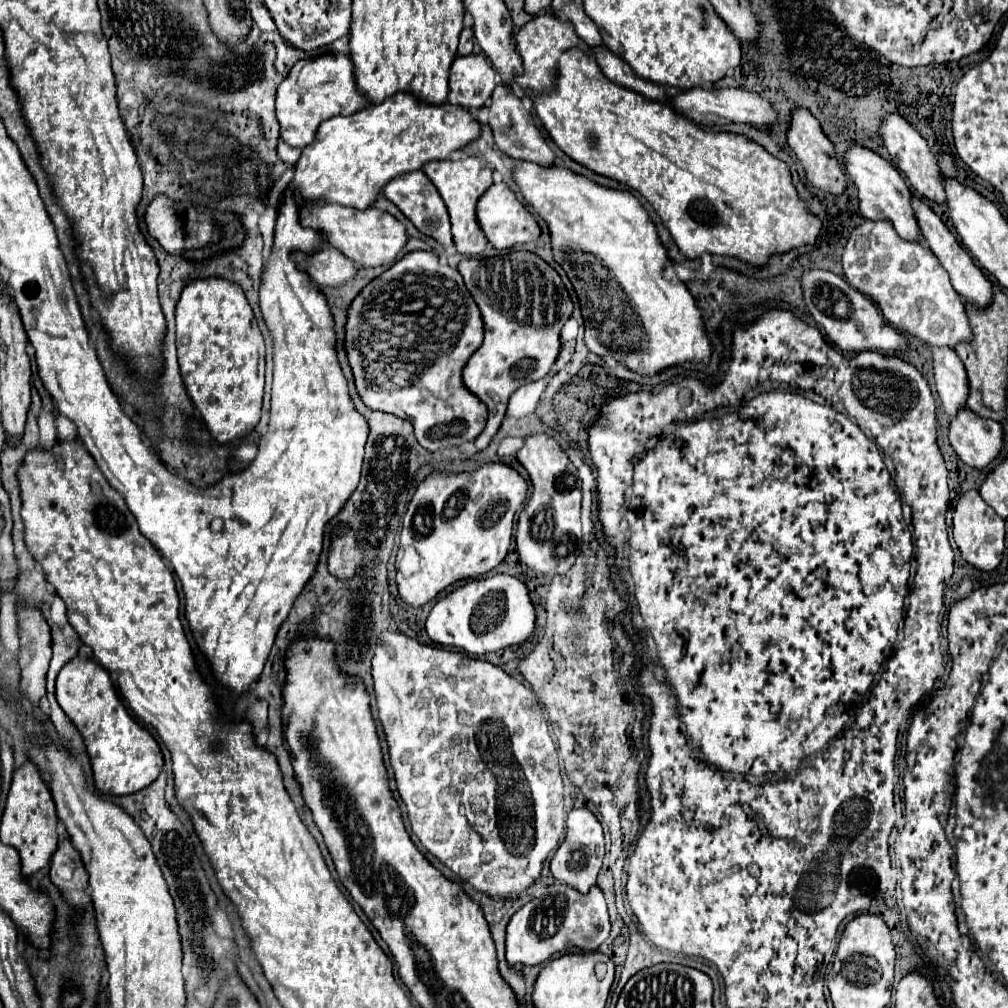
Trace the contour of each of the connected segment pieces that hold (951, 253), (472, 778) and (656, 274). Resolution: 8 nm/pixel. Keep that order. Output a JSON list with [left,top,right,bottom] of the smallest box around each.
[[913,197,993,309],[371,631,565,897],[515,163,711,377]]

